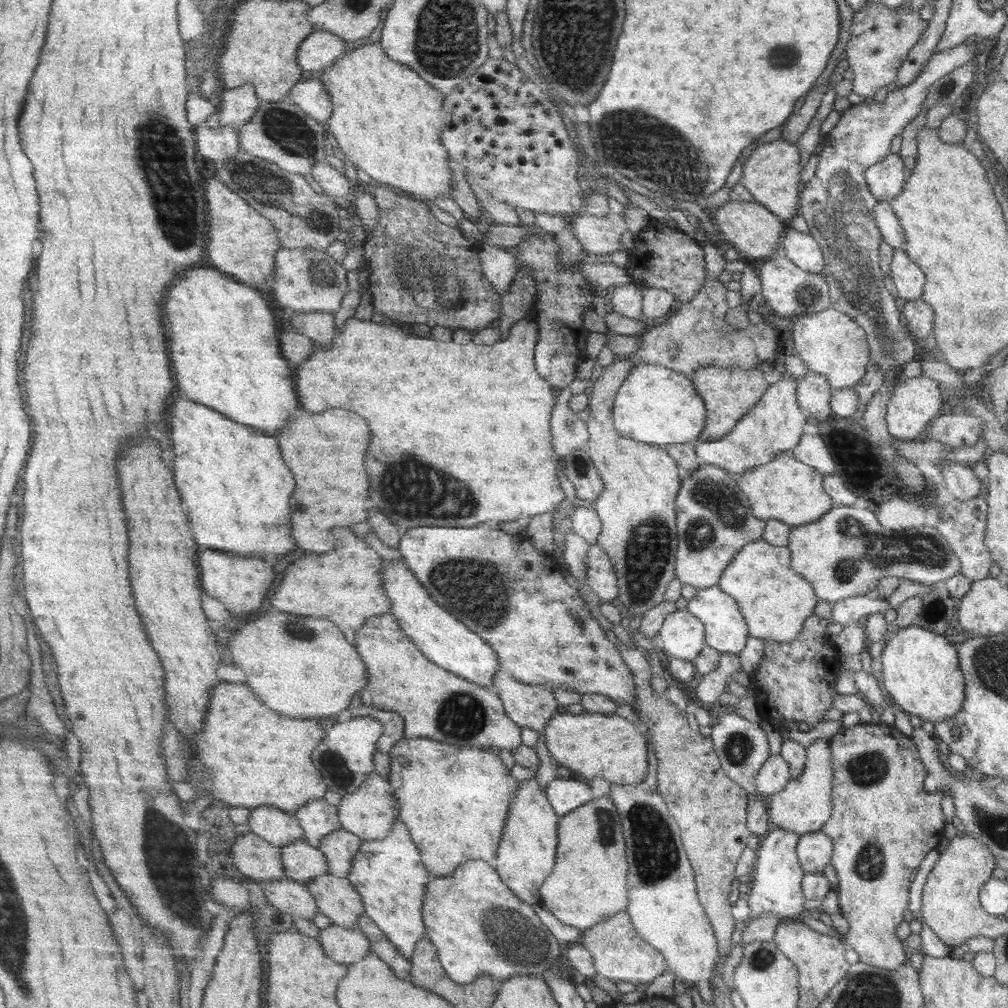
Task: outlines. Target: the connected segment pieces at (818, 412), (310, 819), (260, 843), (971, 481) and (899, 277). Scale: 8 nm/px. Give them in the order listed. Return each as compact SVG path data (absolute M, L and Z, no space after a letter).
M807 371L796 385L797 403L807 413L820 421L827 420L831 412L831 386L821 374Z
M324 798L309 802L296 815L301 819L306 832L305 840L318 848L321 848L324 839L331 833L345 828L339 805L334 806Z
M258 834L239 835L231 858L235 863L234 868L262 885L287 876L283 847L274 846Z
M946 459L942 461L941 474L954 498L970 500L981 494L978 477L971 467Z
M895 249L890 268L890 277L896 288L895 295L907 301L922 298L925 285L924 271L903 249Z

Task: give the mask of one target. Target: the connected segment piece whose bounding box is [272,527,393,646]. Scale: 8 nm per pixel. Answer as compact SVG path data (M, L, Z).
M350 527L336 528L334 535L338 536L338 548L330 554L316 554L304 558L286 574L286 580L278 588L272 598L272 604L278 606L282 612L296 612L304 616L322 616L338 622L346 636L354 646L358 644L358 630L372 618L380 614L389 614L393 609L393 602L386 594L384 573L384 560L382 556L370 548L365 539L358 538Z

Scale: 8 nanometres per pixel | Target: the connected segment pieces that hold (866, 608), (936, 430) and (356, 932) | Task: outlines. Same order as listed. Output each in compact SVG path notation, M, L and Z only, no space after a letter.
M854 596L833 604L832 619L834 623L841 625L862 623L869 616L878 612L884 614L890 608L888 598L880 602L880 600L872 600L864 596Z
M970 413L939 414L931 420L921 439L934 439L948 447L962 448L972 446L983 438L983 422L978 416Z
M332 925L321 929L322 944L330 958L345 965L364 960L373 950L373 942L360 928Z

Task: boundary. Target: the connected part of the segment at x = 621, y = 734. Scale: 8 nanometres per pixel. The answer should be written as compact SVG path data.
M588 711L580 714L558 713L544 733L555 763L589 780L601 776L616 784L636 785L648 776L648 738L640 725L630 722L628 718Z

